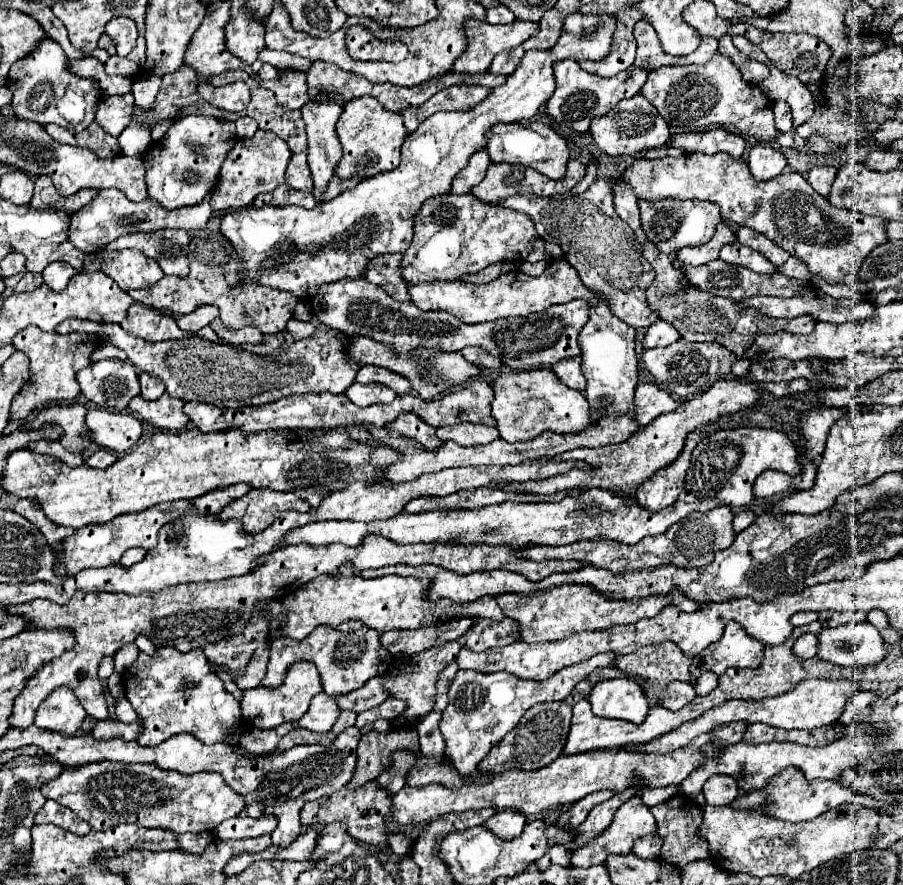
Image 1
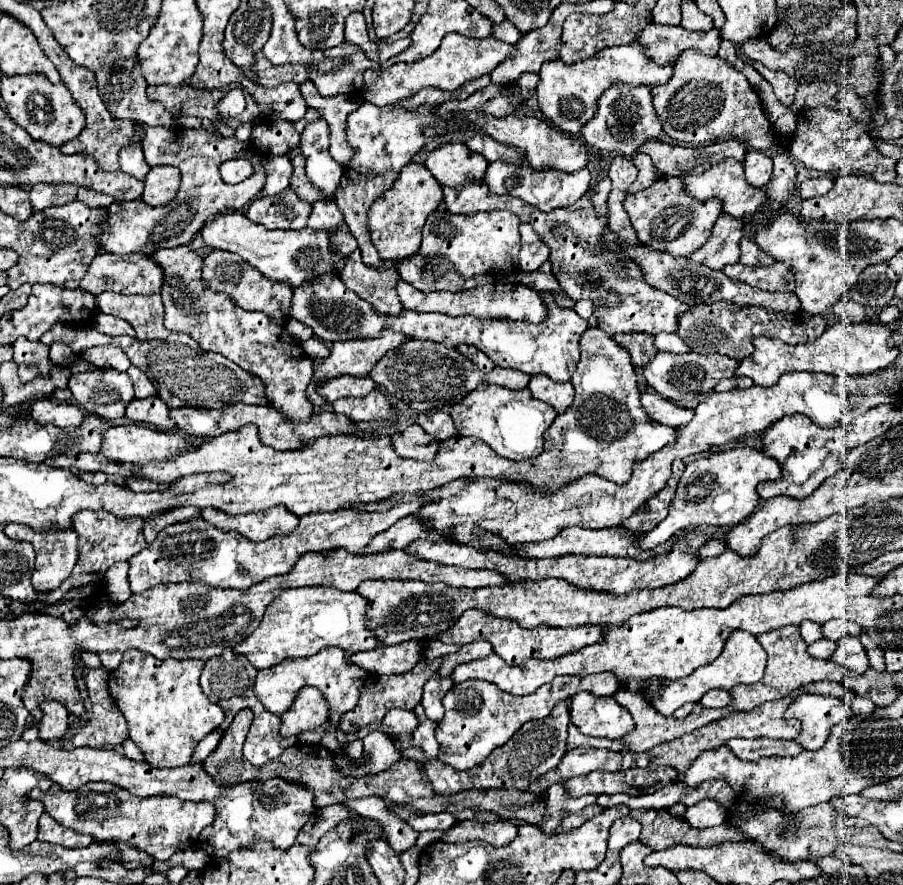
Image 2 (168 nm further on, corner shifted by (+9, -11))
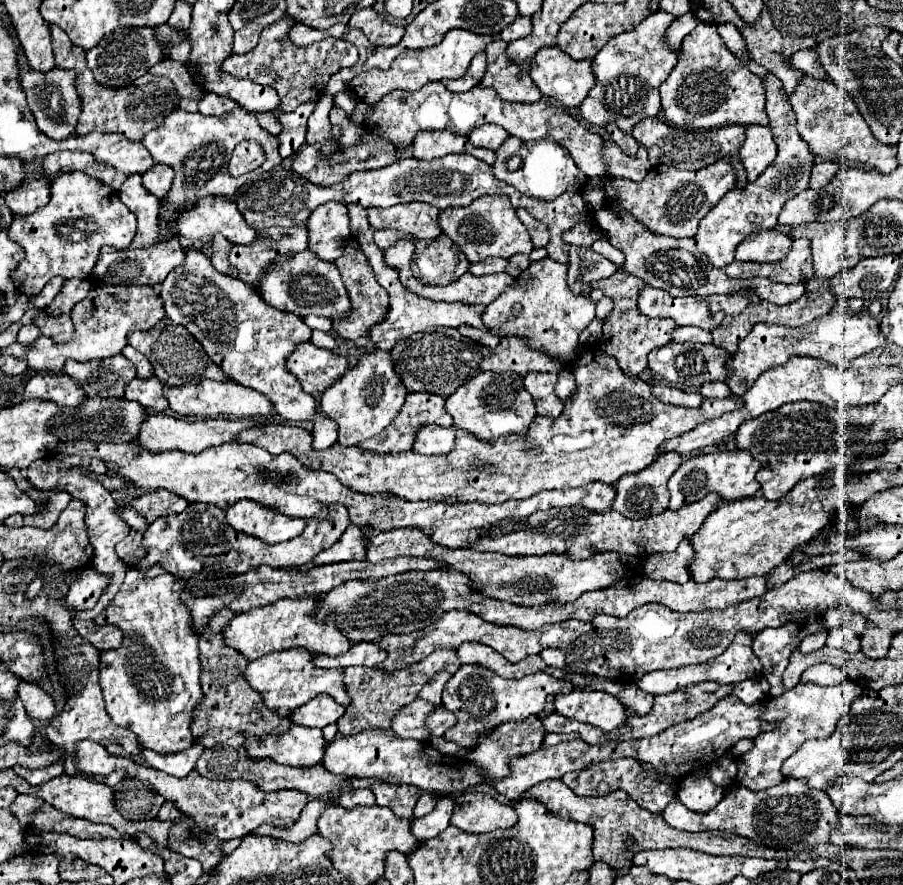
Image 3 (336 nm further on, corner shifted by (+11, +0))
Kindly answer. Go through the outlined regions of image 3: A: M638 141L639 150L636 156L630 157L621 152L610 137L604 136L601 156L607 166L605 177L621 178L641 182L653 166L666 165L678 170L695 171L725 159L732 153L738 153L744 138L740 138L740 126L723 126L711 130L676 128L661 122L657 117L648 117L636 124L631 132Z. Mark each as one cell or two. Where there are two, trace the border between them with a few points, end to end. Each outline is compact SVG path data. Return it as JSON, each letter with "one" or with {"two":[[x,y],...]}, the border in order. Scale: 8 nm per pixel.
{"A":{"two":[[639,145],[641,144],[646,149],[648,160],[653,165]]}}

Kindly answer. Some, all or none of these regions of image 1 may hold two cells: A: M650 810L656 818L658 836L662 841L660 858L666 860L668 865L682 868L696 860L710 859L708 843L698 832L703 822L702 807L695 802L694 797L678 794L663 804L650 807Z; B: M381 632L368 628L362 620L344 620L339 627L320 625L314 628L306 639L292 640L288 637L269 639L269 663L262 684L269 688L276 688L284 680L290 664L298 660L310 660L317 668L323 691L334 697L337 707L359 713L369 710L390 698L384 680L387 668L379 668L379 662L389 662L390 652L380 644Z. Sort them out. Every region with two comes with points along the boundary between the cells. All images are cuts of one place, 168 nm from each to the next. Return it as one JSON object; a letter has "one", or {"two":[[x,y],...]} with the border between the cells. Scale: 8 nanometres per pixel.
{"A":"one","B":{"two":[[385,676],[383,674],[375,675],[359,687],[333,696]]}}

